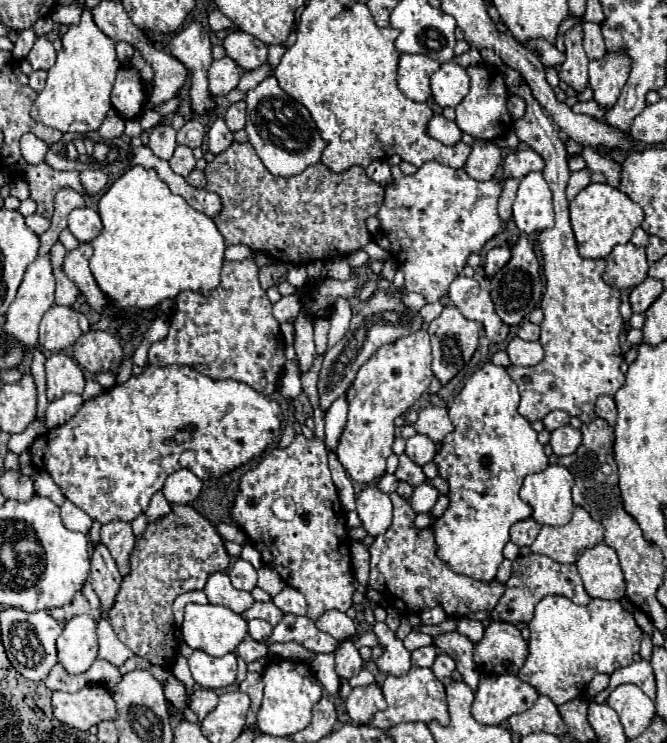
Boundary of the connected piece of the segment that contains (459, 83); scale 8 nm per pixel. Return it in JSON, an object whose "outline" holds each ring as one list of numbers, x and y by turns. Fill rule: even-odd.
{"outline":[[450,60,450,62,444,62,430,76,430,88,432,88,434,100,442,108,444,106,456,108,470,90,470,78,468,78,466,68,462,68,454,60]]}

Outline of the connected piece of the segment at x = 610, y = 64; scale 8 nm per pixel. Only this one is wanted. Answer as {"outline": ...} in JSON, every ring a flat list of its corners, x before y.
{"outline":[[610,52,602,60,590,62,590,88,594,90,594,102,608,110,616,104,630,72,630,58,624,52]]}

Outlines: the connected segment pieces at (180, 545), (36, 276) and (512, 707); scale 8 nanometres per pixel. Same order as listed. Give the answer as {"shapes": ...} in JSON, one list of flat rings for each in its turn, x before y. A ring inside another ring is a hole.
{"shapes":[[[174,504,168,516,150,522,144,534,136,538,136,546,130,554,130,574,122,578,114,606,108,610,114,632,134,654,154,666,172,670,178,656,172,602,184,592,202,590,208,574,222,572,228,564,230,556,216,526,192,506]],[[50,254,46,256,38,256,24,274,24,280,18,288,18,294,14,298,14,302,10,304,8,312,6,312,6,324,4,330,8,334,12,334,16,340,20,340,26,348,32,348,38,342,38,324,40,318,44,316,44,312,54,304,54,274,52,274,52,262,50,262]],[[482,674,472,706,472,716,480,724,502,724,512,714,526,712,538,700,536,688,512,674]]]}

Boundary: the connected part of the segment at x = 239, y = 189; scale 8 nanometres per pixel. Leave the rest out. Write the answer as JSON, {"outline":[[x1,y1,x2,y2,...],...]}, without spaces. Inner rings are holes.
{"outline":[[234,142,226,152,218,154,206,166,206,190,220,194,222,198,222,212,214,218,218,230,222,232,226,246,232,244,246,244,254,252,268,254,272,258,284,258,280,262,292,264,308,264,314,260,334,260,342,258,370,242,370,234,366,230,366,218,374,216,384,202,384,188,370,180,360,166,352,166,350,170,336,174,322,162,306,168,298,176,280,178,272,176,262,160,256,156,252,144]]}

